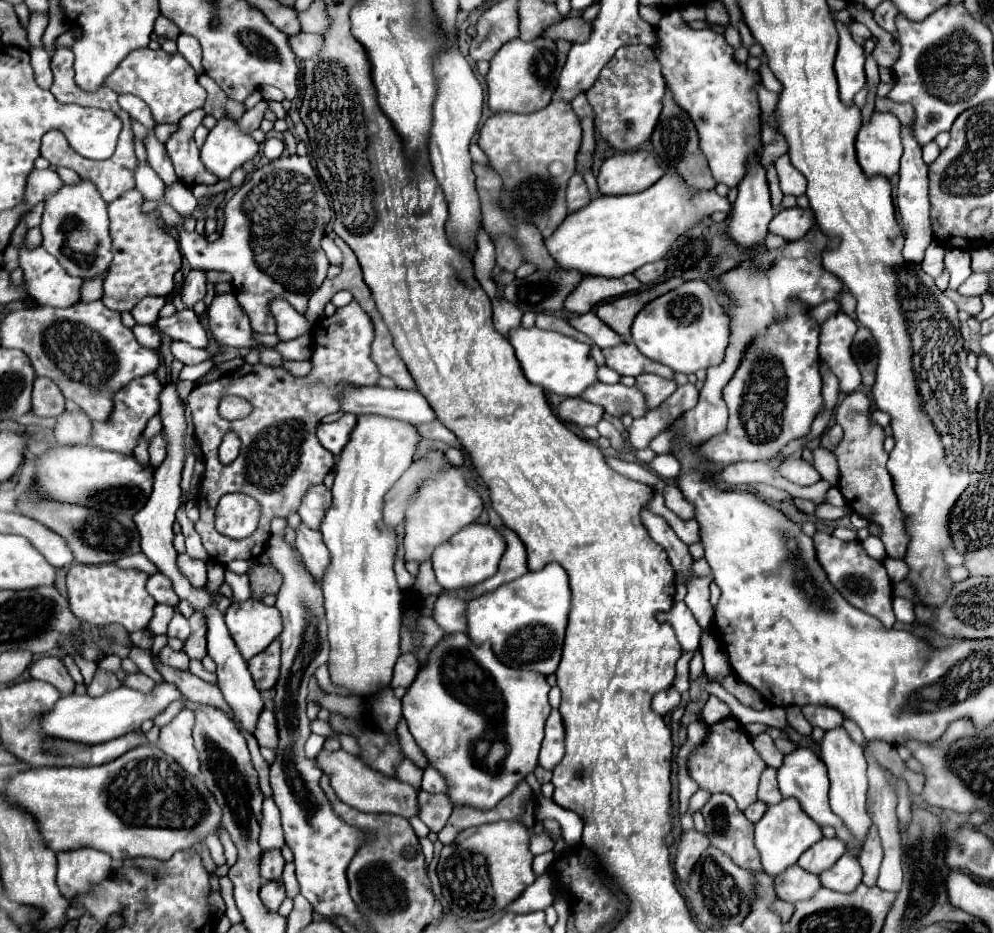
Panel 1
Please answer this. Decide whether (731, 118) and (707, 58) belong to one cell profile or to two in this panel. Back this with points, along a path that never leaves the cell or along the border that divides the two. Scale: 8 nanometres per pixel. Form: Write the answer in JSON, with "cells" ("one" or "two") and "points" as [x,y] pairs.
{"cells":"one","points":[[729,120],[722,104]]}

